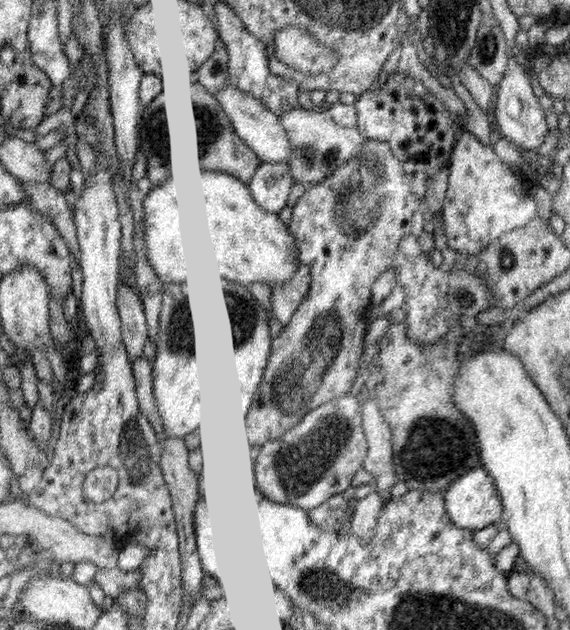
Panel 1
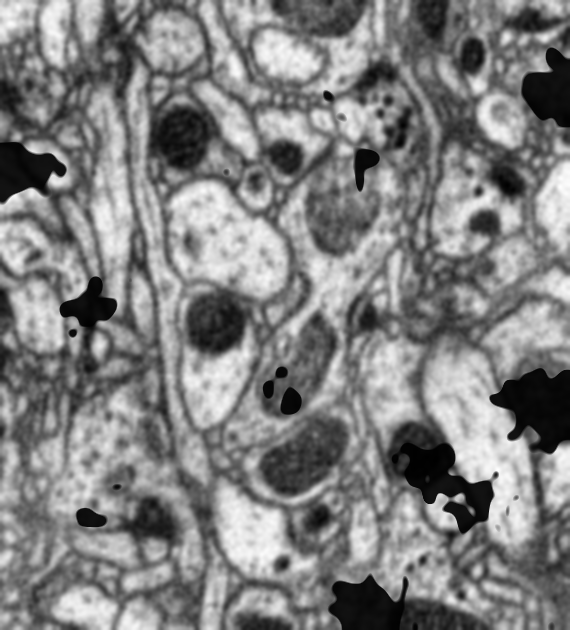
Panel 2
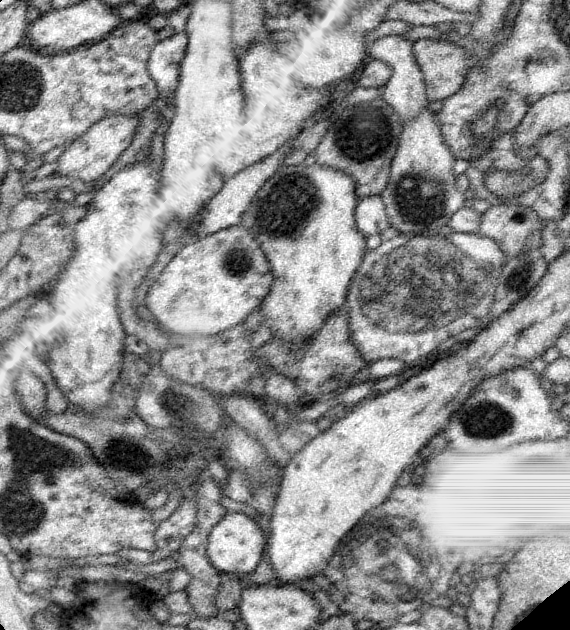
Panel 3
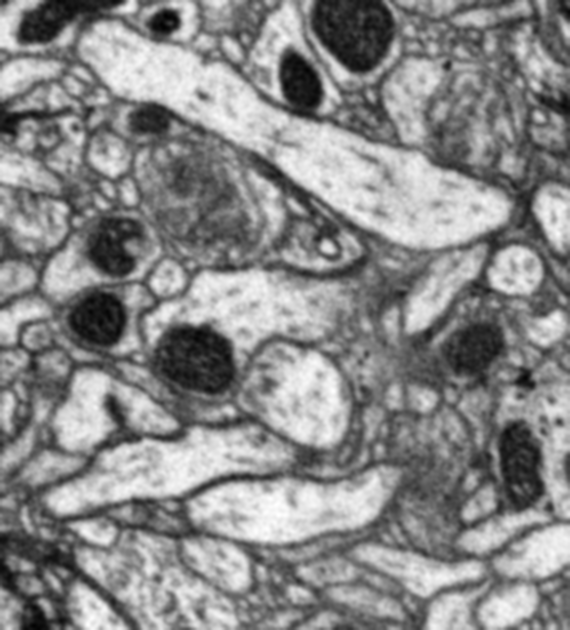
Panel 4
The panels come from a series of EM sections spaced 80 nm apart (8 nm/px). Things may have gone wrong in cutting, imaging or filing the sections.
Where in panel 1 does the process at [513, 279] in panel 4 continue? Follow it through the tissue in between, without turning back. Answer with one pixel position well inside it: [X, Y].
[475, 507]

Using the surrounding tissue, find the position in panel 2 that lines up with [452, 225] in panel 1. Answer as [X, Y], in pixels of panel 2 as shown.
[437, 228]

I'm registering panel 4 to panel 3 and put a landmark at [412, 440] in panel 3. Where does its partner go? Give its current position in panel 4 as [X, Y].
[351, 149]

